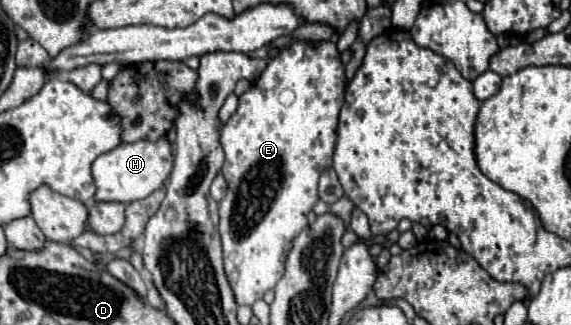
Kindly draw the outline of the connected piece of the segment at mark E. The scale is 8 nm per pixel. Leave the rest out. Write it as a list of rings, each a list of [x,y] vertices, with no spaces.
[[[291,42],[289,46],[285,46],[281,50],[281,54],[277,58],[273,58],[269,62],[269,66],[265,68],[265,72],[251,84],[251,90],[245,92],[241,98],[239,98],[239,106],[237,106],[237,112],[229,118],[229,122],[223,126],[221,130],[221,146],[225,150],[225,164],[223,164],[223,176],[227,180],[227,194],[225,198],[219,202],[219,232],[221,232],[221,240],[223,240],[223,262],[225,262],[225,274],[227,274],[227,280],[233,288],[233,294],[235,294],[235,302],[239,306],[253,306],[257,300],[263,298],[263,294],[267,290],[271,290],[281,274],[285,272],[285,258],[287,258],[287,252],[291,250],[293,246],[293,238],[307,226],[307,214],[311,212],[313,204],[319,200],[317,196],[317,180],[321,176],[321,172],[325,168],[331,166],[331,156],[333,156],[333,150],[335,150],[335,130],[337,130],[337,118],[339,118],[339,110],[343,106],[343,94],[345,94],[345,68],[341,64],[341,56],[335,48],[335,44],[331,42],[317,42],[317,48],[311,48],[307,42]]]

